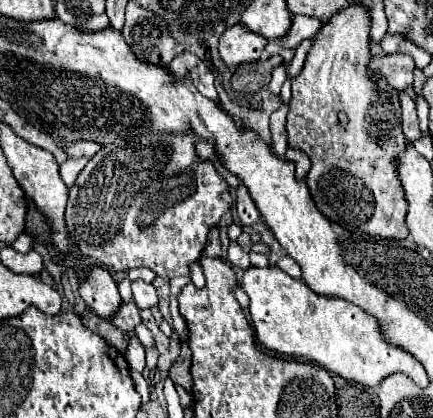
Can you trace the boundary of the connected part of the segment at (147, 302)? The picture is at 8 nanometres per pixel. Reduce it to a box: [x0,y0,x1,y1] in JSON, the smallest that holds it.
[131,280,157,310]

